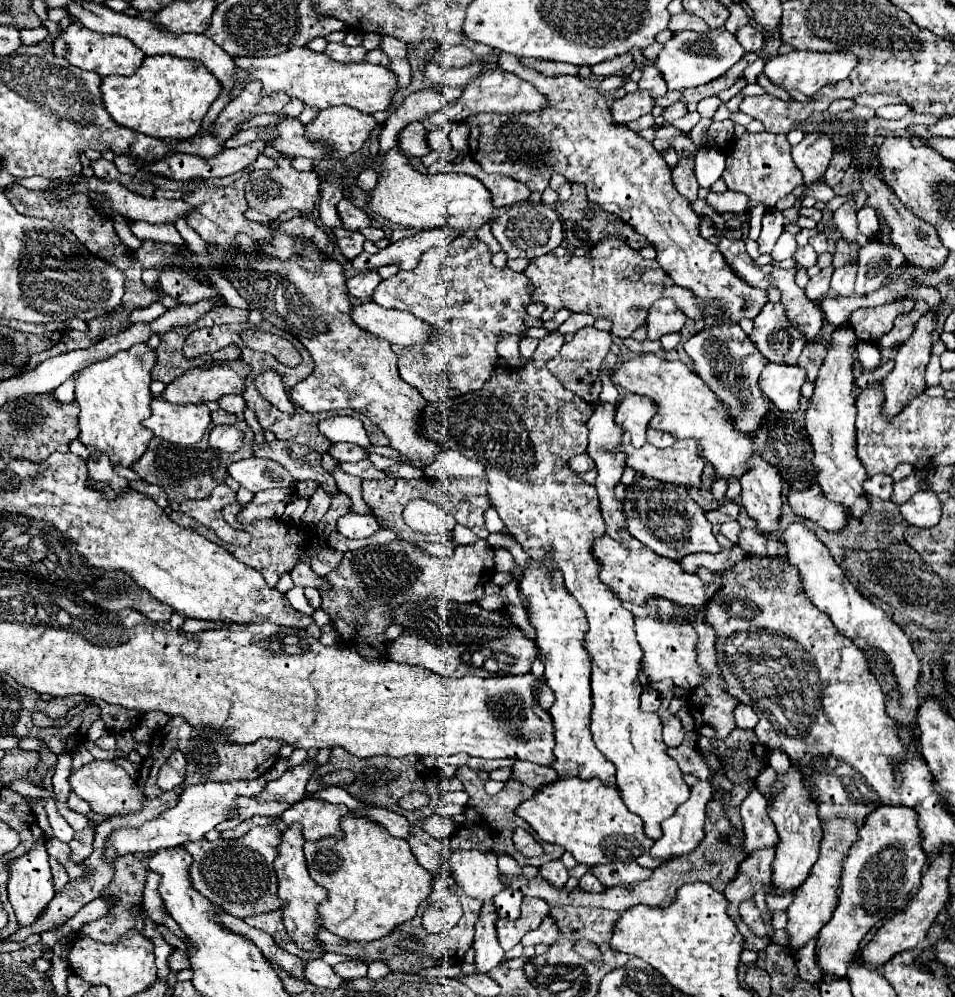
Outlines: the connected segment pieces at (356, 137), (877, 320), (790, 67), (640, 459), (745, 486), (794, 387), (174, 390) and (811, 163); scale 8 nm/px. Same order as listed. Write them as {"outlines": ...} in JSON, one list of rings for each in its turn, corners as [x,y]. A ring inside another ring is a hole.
{"outlines":[[[[332,107],[320,111],[318,117],[306,125],[306,139],[322,145],[332,159],[346,159],[360,151],[376,121],[372,115],[360,115],[350,107]]],[[[900,299],[900,303],[890,303],[888,307],[860,309],[852,313],[850,325],[854,327],[860,341],[878,343],[892,329],[894,319],[908,313],[910,309],[914,309],[914,299]]],[[[792,51],[788,55],[778,55],[778,57],[770,59],[764,67],[764,73],[774,85],[778,85],[786,91],[798,89],[804,95],[814,95],[824,85],[846,79],[852,73],[852,69],[856,67],[856,63],[858,63],[858,57],[850,51],[830,51],[830,53],[824,53],[824,51]]],[[[628,432],[622,435],[621,444],[618,451],[626,453],[626,465],[632,467],[634,471],[638,471],[644,477],[654,477],[658,481],[664,483],[674,483],[674,485],[700,485],[700,477],[704,471],[704,459],[700,457],[700,451],[696,447],[696,443],[692,441],[676,441],[672,447],[668,449],[656,449],[650,443],[644,443],[640,449],[630,445],[631,436]]],[[[760,457],[752,459],[752,471],[742,479],[742,505],[748,515],[756,521],[758,529],[764,535],[772,535],[780,527],[782,515],[782,479],[776,467],[760,463]]],[[[768,363],[760,373],[762,395],[780,411],[796,411],[800,399],[800,387],[804,383],[804,369],[798,365],[776,365]]],[[[242,359],[232,363],[216,363],[208,369],[202,365],[188,371],[180,379],[174,379],[162,397],[172,403],[208,403],[230,393],[242,395],[248,371],[250,365]]],[[[806,135],[800,145],[792,147],[792,159],[804,175],[804,185],[814,183],[824,175],[832,153],[834,151],[828,139],[816,139],[816,135]]]]}

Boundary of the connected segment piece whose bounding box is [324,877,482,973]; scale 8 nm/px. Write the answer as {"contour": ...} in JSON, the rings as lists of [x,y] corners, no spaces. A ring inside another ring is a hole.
{"contour":[[[436,877],[434,883],[432,883],[432,893],[430,897],[420,905],[418,909],[418,915],[412,919],[412,921],[406,921],[404,925],[400,925],[396,931],[392,931],[390,935],[386,935],[384,939],[378,939],[378,941],[370,941],[370,943],[346,943],[346,945],[324,945],[326,951],[330,953],[344,953],[344,955],[350,955],[350,957],[356,957],[360,961],[384,961],[388,963],[388,967],[392,971],[400,971],[400,973],[420,973],[422,969],[426,967],[436,967],[436,965],[460,965],[464,961],[464,955],[466,951],[472,947],[472,939],[474,939],[474,923],[480,915],[480,907],[482,903],[478,899],[472,899],[468,897],[452,877]],[[448,895],[458,895],[460,897],[460,903],[462,903],[463,916],[460,919],[460,923],[456,924],[456,927],[452,927],[450,931],[444,931],[444,933],[428,933],[424,931],[422,927],[422,913],[428,905],[448,897]]]}

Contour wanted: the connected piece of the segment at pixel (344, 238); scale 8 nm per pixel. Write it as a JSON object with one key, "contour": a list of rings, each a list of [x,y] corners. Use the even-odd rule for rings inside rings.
{"contour":[[[336,229],[332,231],[336,238],[336,245],[342,251],[342,255],[346,259],[354,259],[356,255],[362,253],[362,245],[364,245],[364,235],[356,233],[356,231],[348,231],[348,229]]]}

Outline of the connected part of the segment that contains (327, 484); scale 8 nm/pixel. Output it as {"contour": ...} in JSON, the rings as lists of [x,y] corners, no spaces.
{"contour":[[[272,441],[272,443],[252,443],[252,457],[264,457],[278,461],[282,467],[292,471],[298,481],[314,479],[318,481],[328,495],[336,495],[340,489],[334,477],[322,469],[322,457],[314,449],[288,441]]]}

